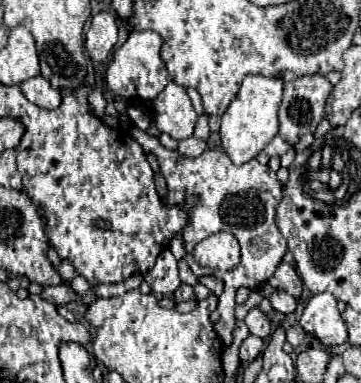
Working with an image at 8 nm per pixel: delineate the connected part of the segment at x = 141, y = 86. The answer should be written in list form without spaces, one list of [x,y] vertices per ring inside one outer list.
[[[132,31],[128,35],[126,43],[114,51],[114,59],[108,65],[106,81],[108,81],[110,89],[124,99],[140,97],[144,101],[152,101],[168,85],[168,71],[162,61],[160,49],[162,49],[162,37],[158,33]]]

